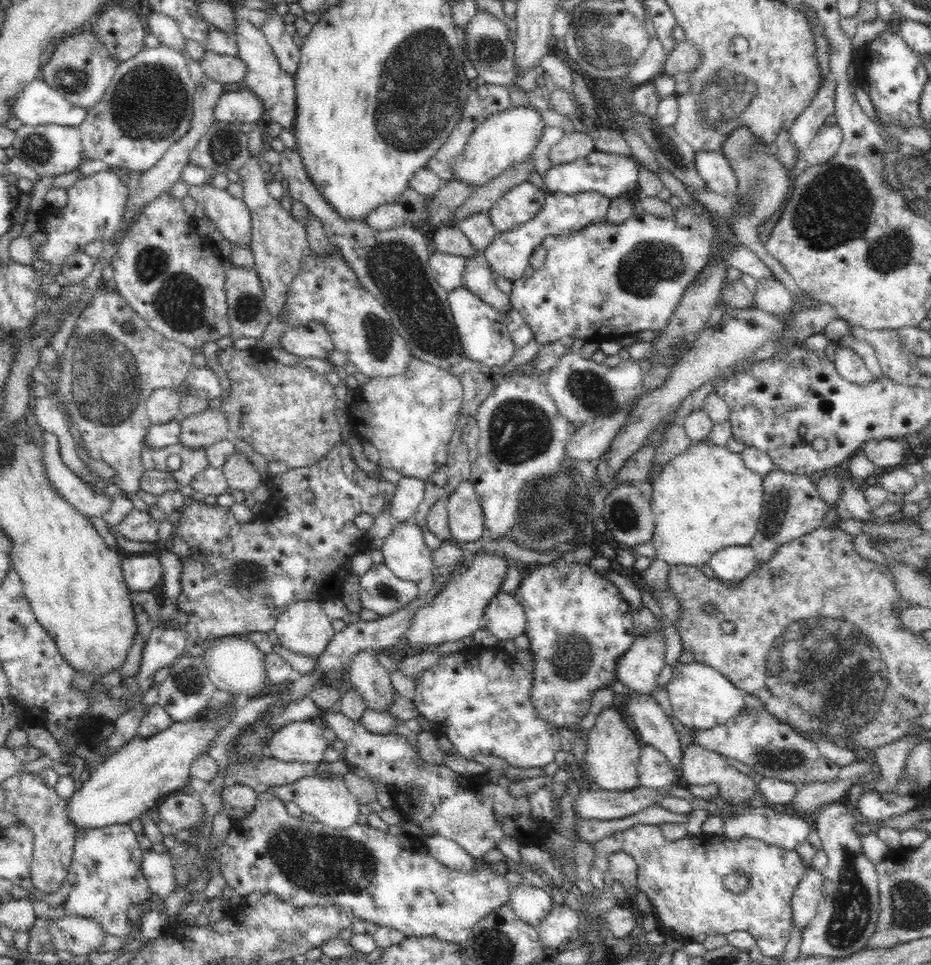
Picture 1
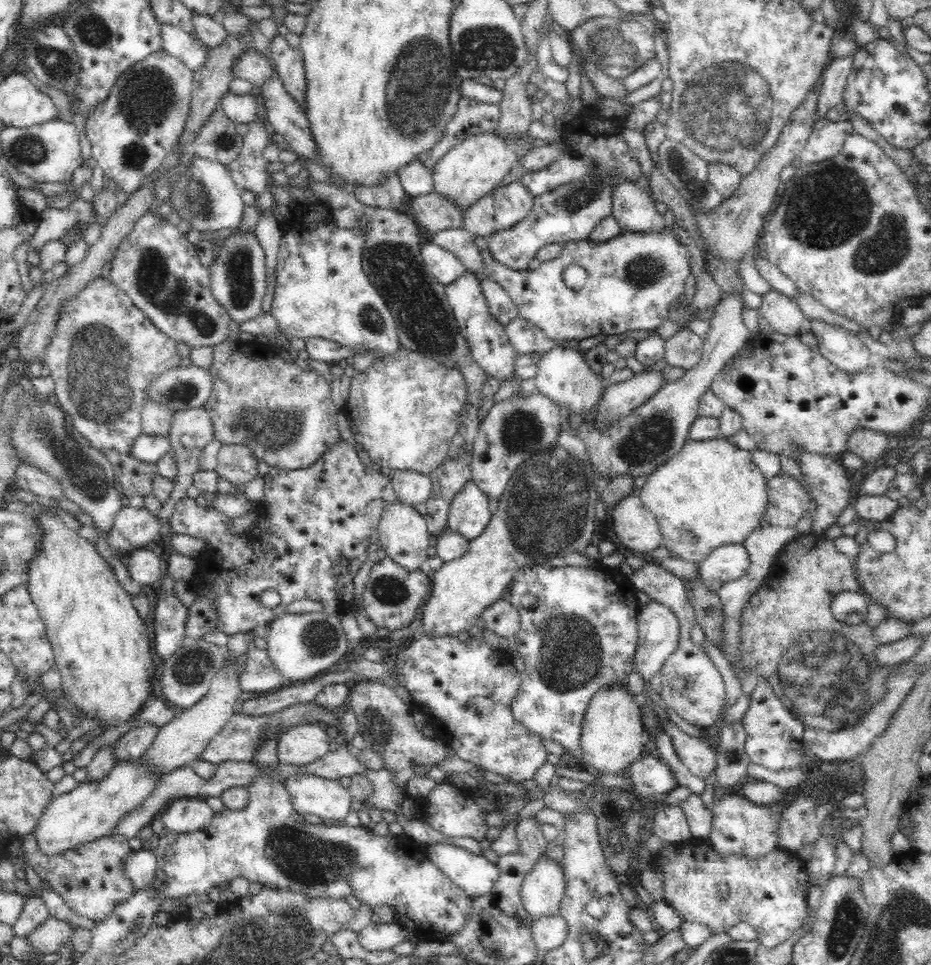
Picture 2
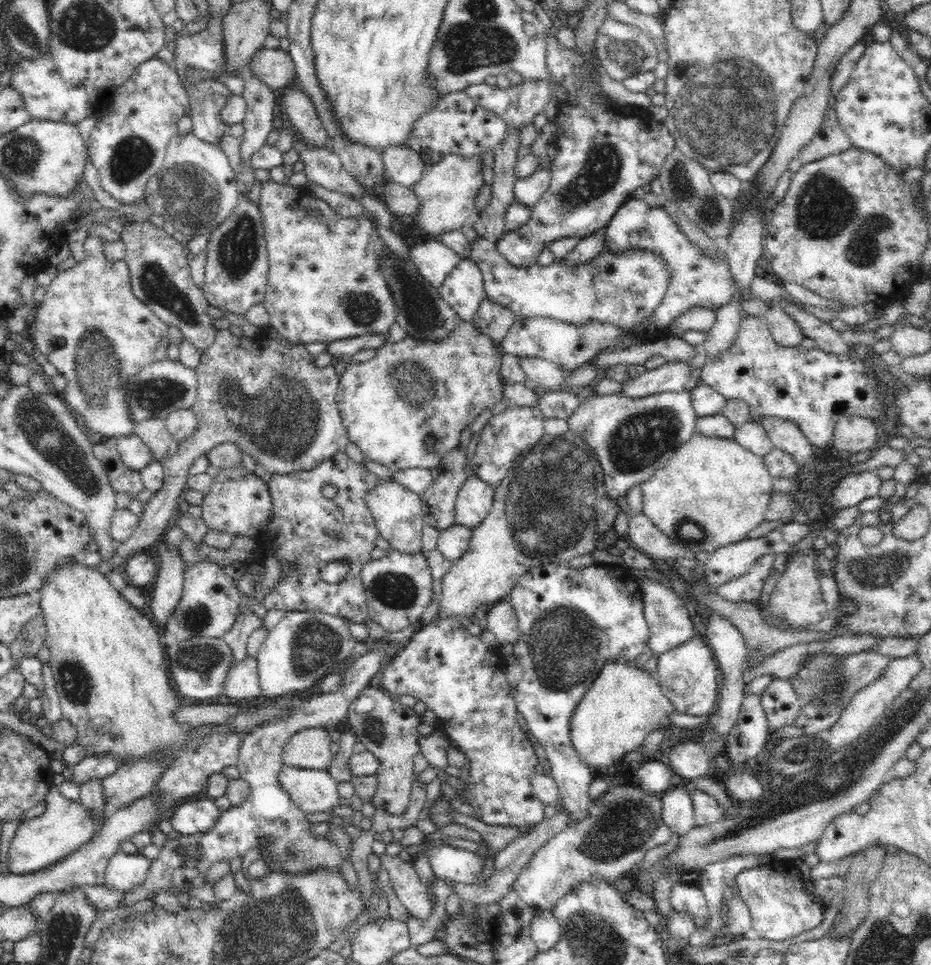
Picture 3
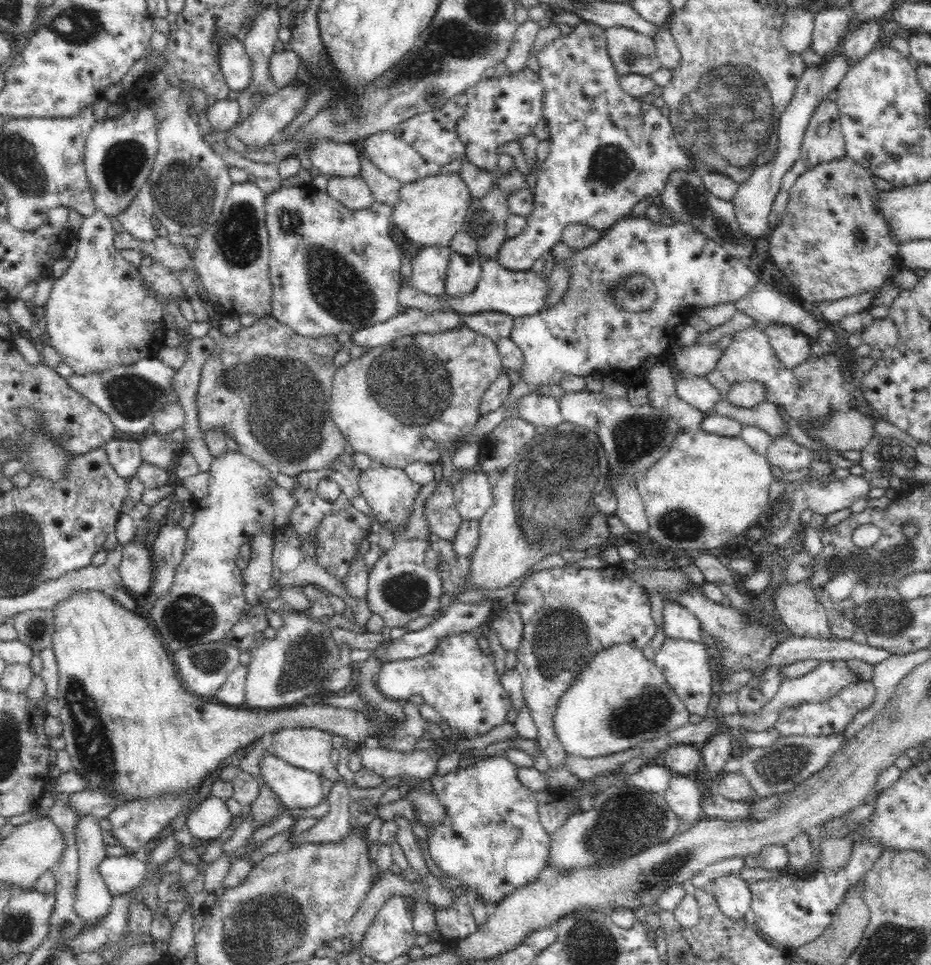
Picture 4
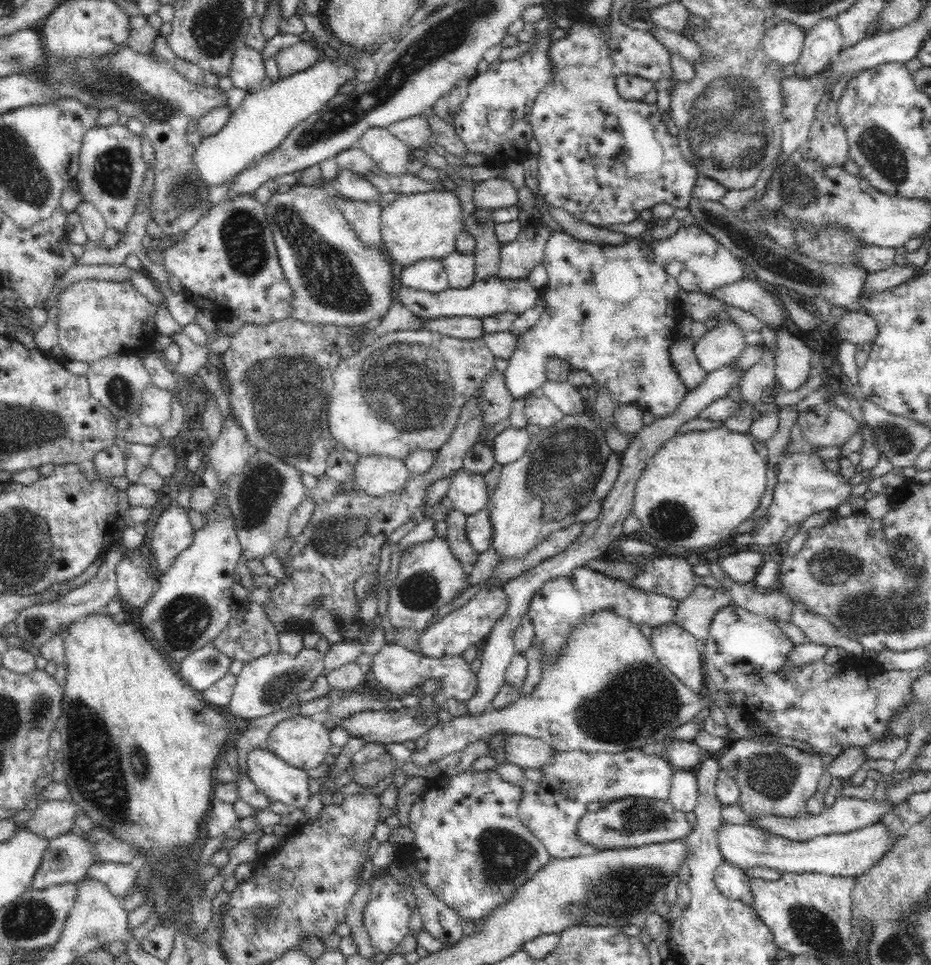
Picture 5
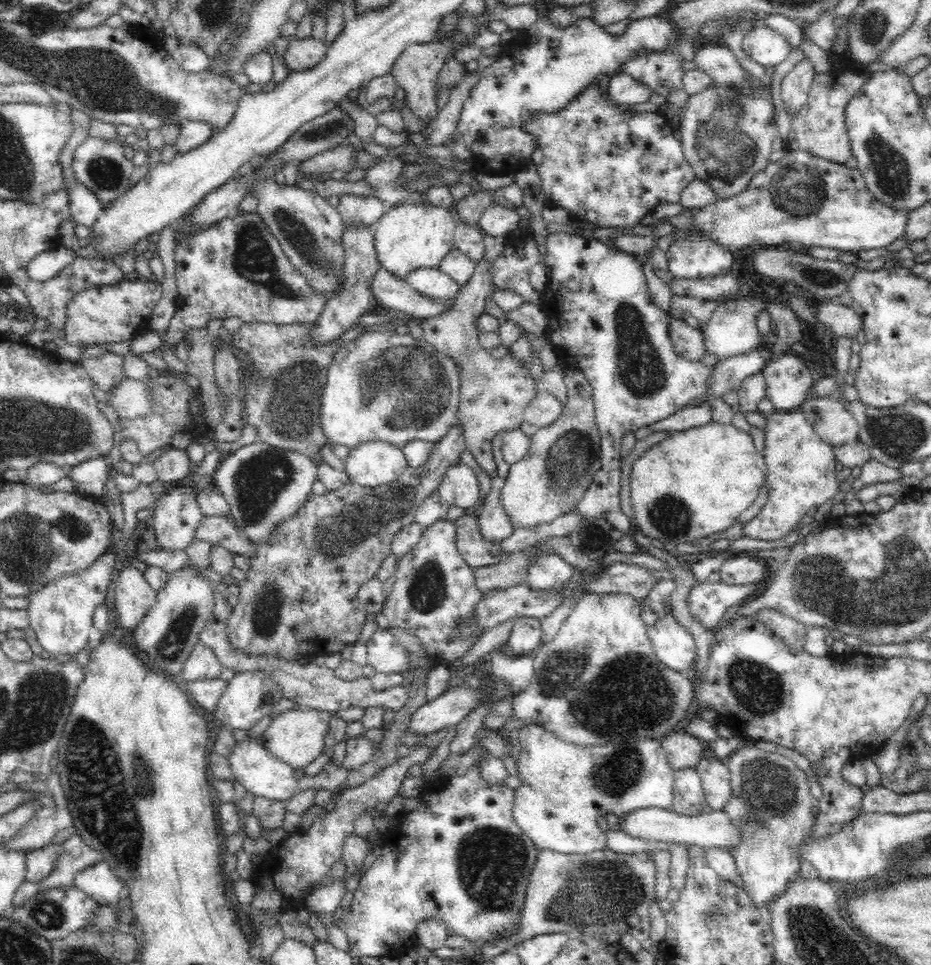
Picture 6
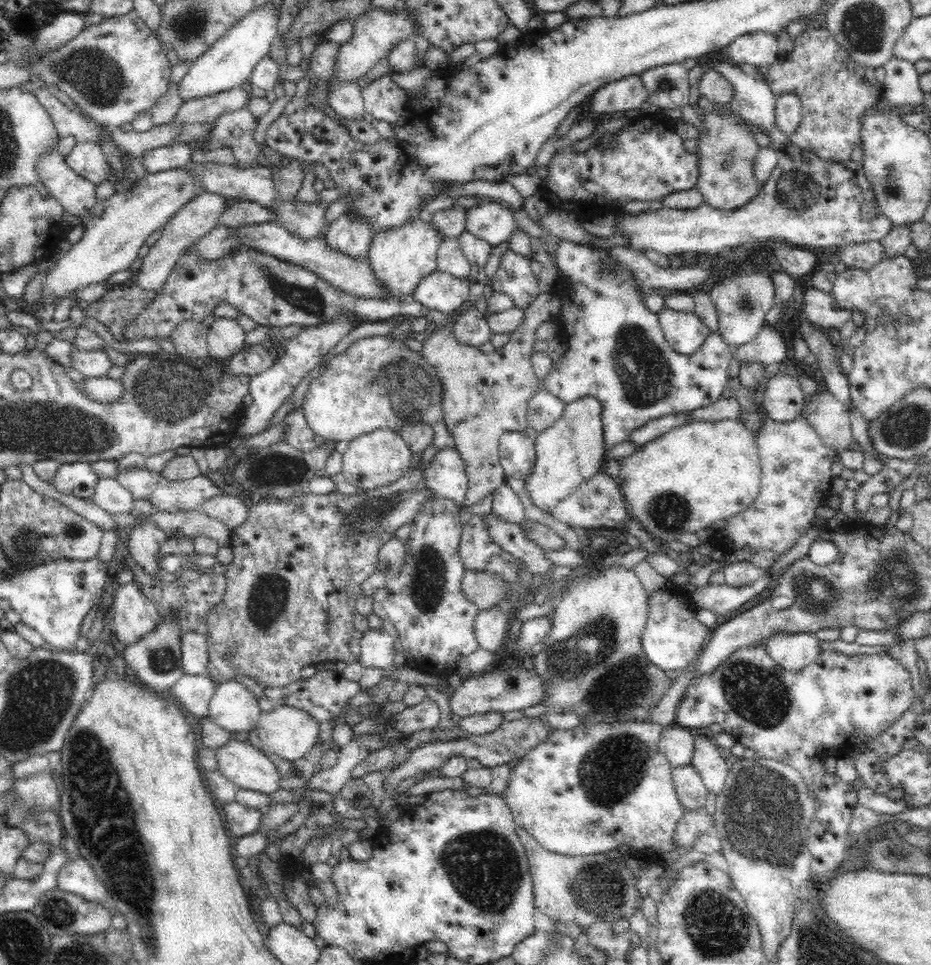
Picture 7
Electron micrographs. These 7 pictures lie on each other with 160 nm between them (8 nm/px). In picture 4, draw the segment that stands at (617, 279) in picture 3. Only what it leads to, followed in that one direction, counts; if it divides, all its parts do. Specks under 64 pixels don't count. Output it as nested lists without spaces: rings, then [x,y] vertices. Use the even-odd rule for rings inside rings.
[[[478,255],[481,266],[481,278],[472,293],[465,297],[447,297],[447,304],[451,310],[461,314],[476,314],[484,310],[496,310],[499,313],[509,314],[511,317],[521,319],[530,315],[548,310],[545,298],[549,291],[549,282],[546,276],[539,276],[531,268],[526,270],[508,270],[497,258],[485,258]],[[630,274],[622,278],[618,286],[612,290],[612,301],[622,311],[637,313],[647,311],[654,304],[657,297],[656,285],[645,274]]]

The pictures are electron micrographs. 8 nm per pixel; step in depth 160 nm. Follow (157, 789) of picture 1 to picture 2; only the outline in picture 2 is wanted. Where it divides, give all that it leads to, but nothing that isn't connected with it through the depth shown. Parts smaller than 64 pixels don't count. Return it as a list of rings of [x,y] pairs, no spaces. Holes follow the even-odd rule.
[[[140,756],[114,763],[114,768],[102,780],[88,779],[66,794],[55,795],[32,830],[39,849],[52,857],[112,833],[128,813],[142,806],[158,786],[162,775],[153,764],[145,764]]]

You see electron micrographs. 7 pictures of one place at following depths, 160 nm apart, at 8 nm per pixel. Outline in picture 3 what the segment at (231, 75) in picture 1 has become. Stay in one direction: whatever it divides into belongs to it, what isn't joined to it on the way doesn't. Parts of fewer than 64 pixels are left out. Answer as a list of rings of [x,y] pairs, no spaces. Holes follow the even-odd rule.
[[[262,47],[247,64],[256,80],[277,91],[286,88],[297,78],[291,56],[280,48]]]

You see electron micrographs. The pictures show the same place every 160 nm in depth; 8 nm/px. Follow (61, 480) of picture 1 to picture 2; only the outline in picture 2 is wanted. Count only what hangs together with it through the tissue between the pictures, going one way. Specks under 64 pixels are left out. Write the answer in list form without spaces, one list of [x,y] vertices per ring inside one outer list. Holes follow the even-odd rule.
[[[21,463],[15,474],[16,487],[29,491],[33,495],[48,499],[64,499],[64,487],[58,479],[52,479],[50,474],[40,471],[40,468],[32,467],[30,464]]]

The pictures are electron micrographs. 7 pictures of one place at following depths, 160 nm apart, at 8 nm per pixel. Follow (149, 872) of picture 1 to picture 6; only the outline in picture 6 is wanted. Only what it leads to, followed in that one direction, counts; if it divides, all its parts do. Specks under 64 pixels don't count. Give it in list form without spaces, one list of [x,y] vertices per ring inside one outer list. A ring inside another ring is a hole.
[[[103,860],[78,871],[72,883],[97,904],[120,906],[123,903],[123,882]]]

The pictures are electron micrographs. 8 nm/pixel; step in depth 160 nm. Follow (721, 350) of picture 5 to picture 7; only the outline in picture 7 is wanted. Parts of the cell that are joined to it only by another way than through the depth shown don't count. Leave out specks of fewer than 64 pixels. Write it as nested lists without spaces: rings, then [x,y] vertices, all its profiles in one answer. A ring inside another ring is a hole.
[[[749,267],[746,270],[738,270],[730,278],[724,278],[724,282],[720,284],[714,283],[710,286],[708,292],[719,320],[716,333],[730,348],[736,349],[753,341],[765,325],[766,312],[774,304],[774,285],[770,278],[768,273],[754,271]]]

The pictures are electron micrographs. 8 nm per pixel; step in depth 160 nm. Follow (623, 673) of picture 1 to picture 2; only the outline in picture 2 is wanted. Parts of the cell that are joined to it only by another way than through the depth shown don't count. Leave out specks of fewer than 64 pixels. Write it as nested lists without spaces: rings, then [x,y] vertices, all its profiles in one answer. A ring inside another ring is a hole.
[[[652,599],[648,605],[639,609],[637,618],[638,644],[634,650],[634,672],[638,672],[647,685],[658,682],[659,670],[664,661],[676,650],[679,640],[679,626],[676,615],[664,604]]]

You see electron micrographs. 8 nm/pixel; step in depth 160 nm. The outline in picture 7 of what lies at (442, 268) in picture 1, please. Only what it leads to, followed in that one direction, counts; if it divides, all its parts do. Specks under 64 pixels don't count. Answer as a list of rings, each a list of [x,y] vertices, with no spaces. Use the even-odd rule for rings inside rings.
[[[434,271],[420,278],[412,296],[432,310],[450,313],[468,300],[468,279],[454,278],[450,273]]]

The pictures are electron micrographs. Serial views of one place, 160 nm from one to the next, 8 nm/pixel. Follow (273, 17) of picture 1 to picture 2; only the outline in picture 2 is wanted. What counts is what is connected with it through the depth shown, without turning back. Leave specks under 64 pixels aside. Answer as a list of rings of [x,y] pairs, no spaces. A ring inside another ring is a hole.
[[[276,34],[269,42],[271,54],[277,68],[280,81],[288,89],[299,105],[304,109],[304,97],[307,92],[304,63],[300,47],[292,48],[285,36]]]

